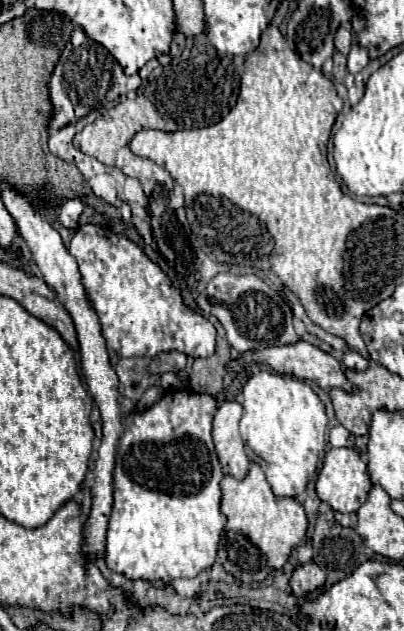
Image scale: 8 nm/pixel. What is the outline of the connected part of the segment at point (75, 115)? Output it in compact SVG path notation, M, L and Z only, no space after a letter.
M75 27L49 77L49 101L53 105L49 129L77 123L81 117L87 117L93 111L101 111L105 105L119 99L121 93L137 89L139 83L139 75L125 75L117 59L101 43L89 39L81 27Z

